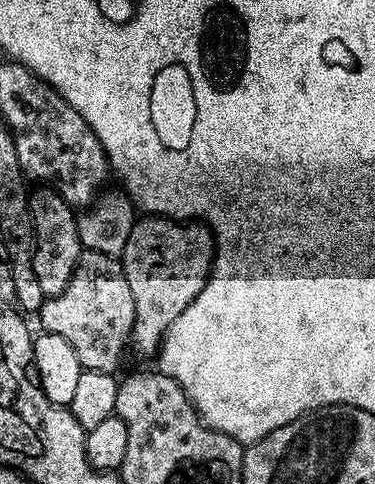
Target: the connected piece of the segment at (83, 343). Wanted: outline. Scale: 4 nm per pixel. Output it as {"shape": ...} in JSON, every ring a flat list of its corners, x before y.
{"shape":[[85,249,64,291,45,297,38,317,43,333,62,336,74,348,81,370,116,374,134,328,134,296,124,275,123,261]]}

